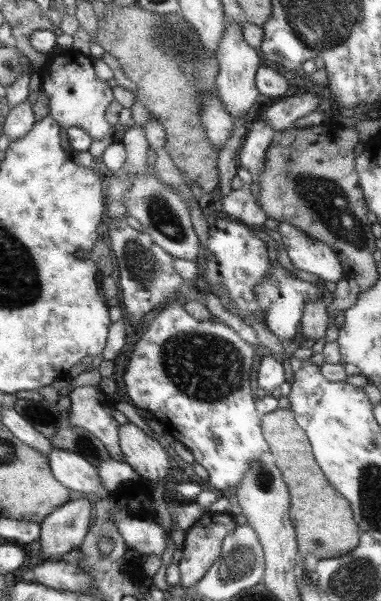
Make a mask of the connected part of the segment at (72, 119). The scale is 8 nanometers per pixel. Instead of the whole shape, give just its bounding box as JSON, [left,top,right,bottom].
[39,49,112,139]

